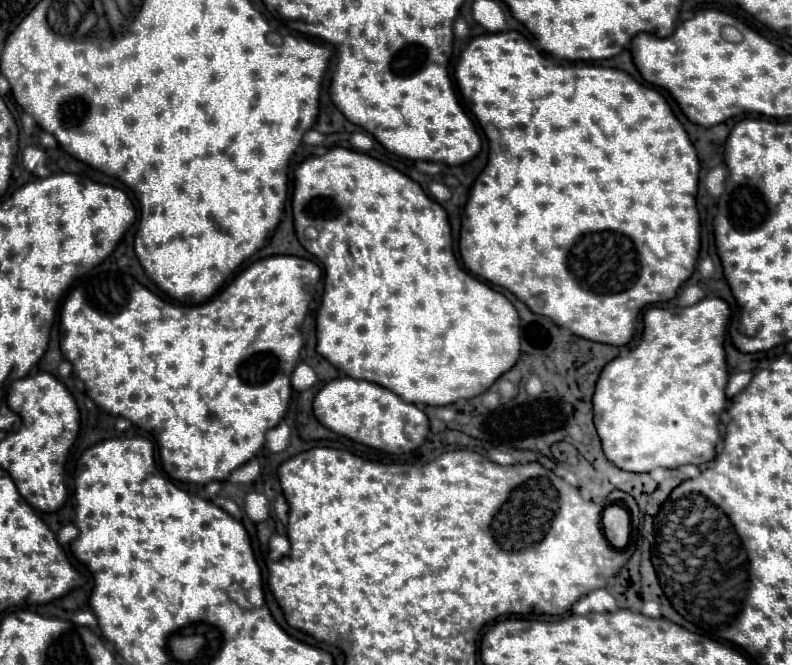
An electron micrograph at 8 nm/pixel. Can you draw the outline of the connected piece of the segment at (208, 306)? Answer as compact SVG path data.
M275 255L247 267L211 301L185 307L161 301L161 297L145 289L131 275L101 265L101 269L93 269L87 277L81 277L63 303L59 315L63 332L61 353L73 365L73 373L85 383L87 395L101 409L153 433L157 445L167 449L159 453L163 469L171 479L187 479L199 485L223 481L231 471L257 455L265 443L265 433L287 411L291 373L303 347L299 327L311 301L309 281L317 279L321 279L321 269L313 261Z

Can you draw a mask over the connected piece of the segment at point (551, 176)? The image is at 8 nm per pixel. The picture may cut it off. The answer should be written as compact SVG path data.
M517 31L487 33L475 37L461 53L455 65L455 81L463 103L479 121L489 139L489 161L481 175L475 179L459 233L459 253L463 265L479 279L505 287L517 299L521 299L533 313L545 315L559 327L569 329L573 335L585 337L597 343L627 345L633 337L635 319L647 305L663 303L675 297L683 281L687 281L695 269L699 255L699 213L695 205L699 183L699 159L697 153L671 111L667 99L653 87L645 87L631 79L625 71L597 67L597 65L559 65L543 57L527 39Z

